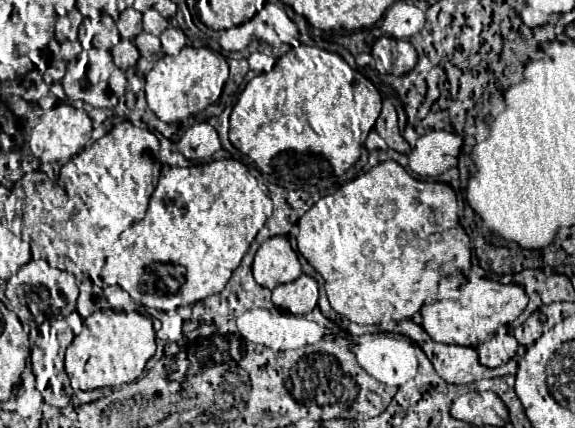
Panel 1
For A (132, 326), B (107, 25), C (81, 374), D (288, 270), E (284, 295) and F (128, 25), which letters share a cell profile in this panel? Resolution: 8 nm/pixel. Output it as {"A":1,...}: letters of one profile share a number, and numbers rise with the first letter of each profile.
{"A":1,"B":2,"C":1,"D":3,"E":4,"F":5}

